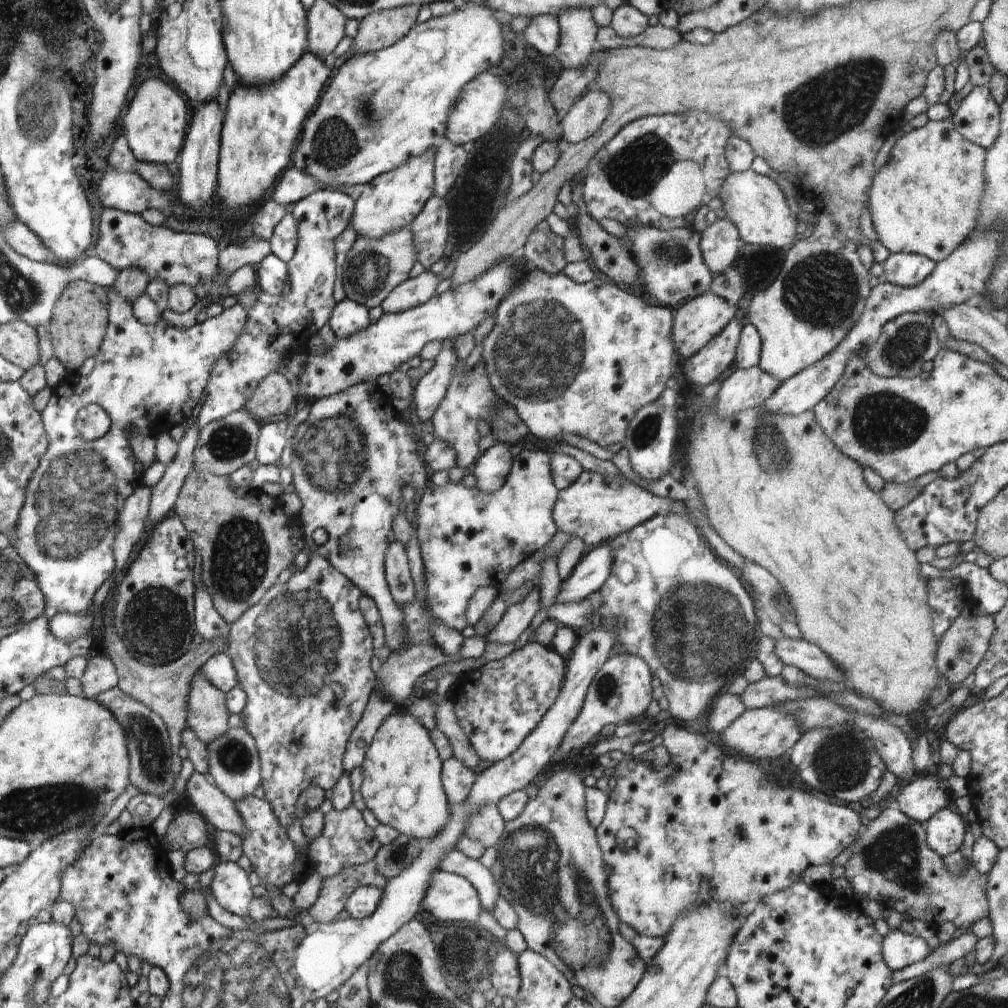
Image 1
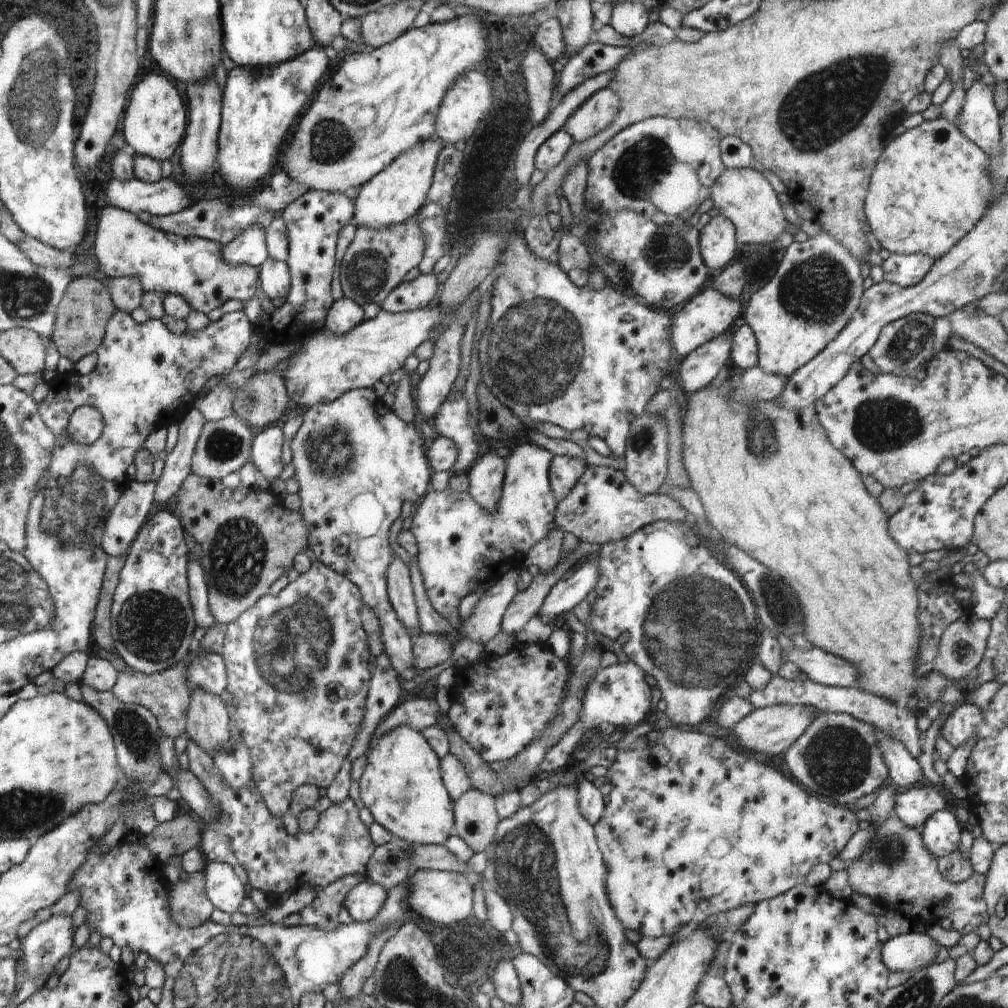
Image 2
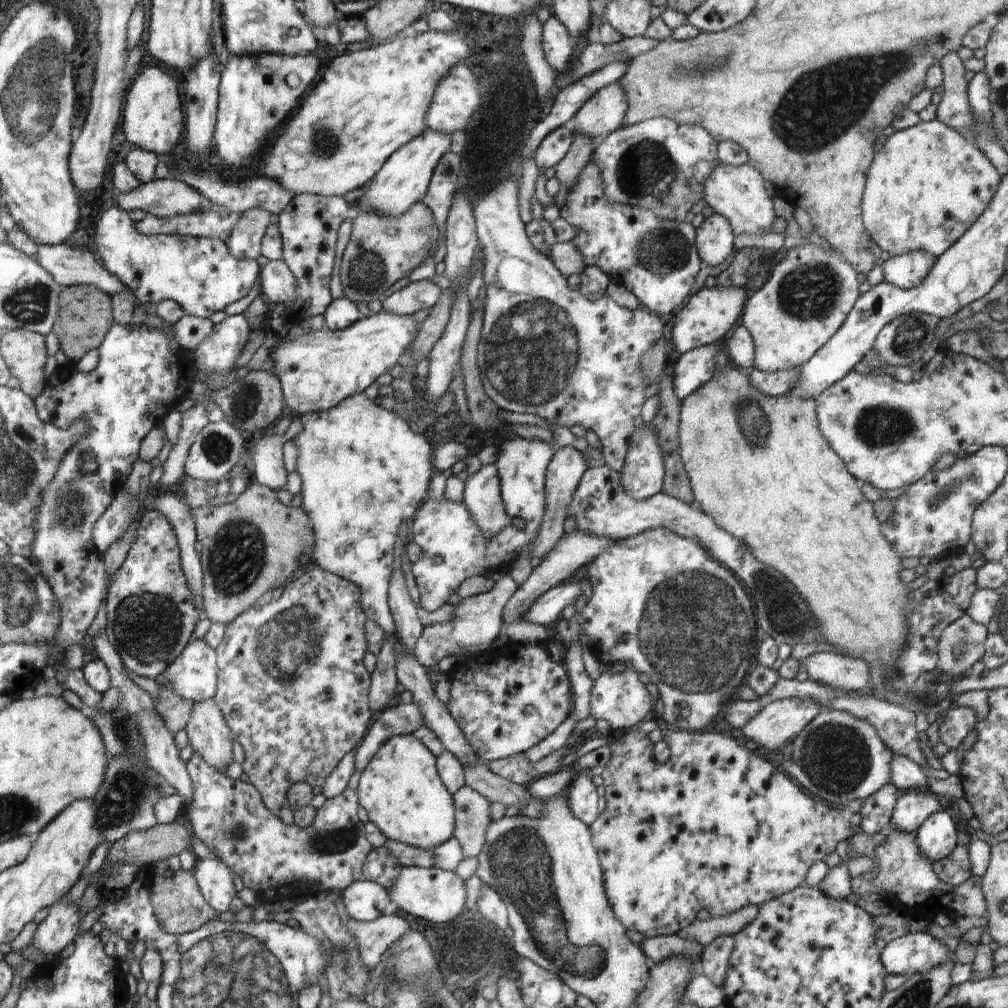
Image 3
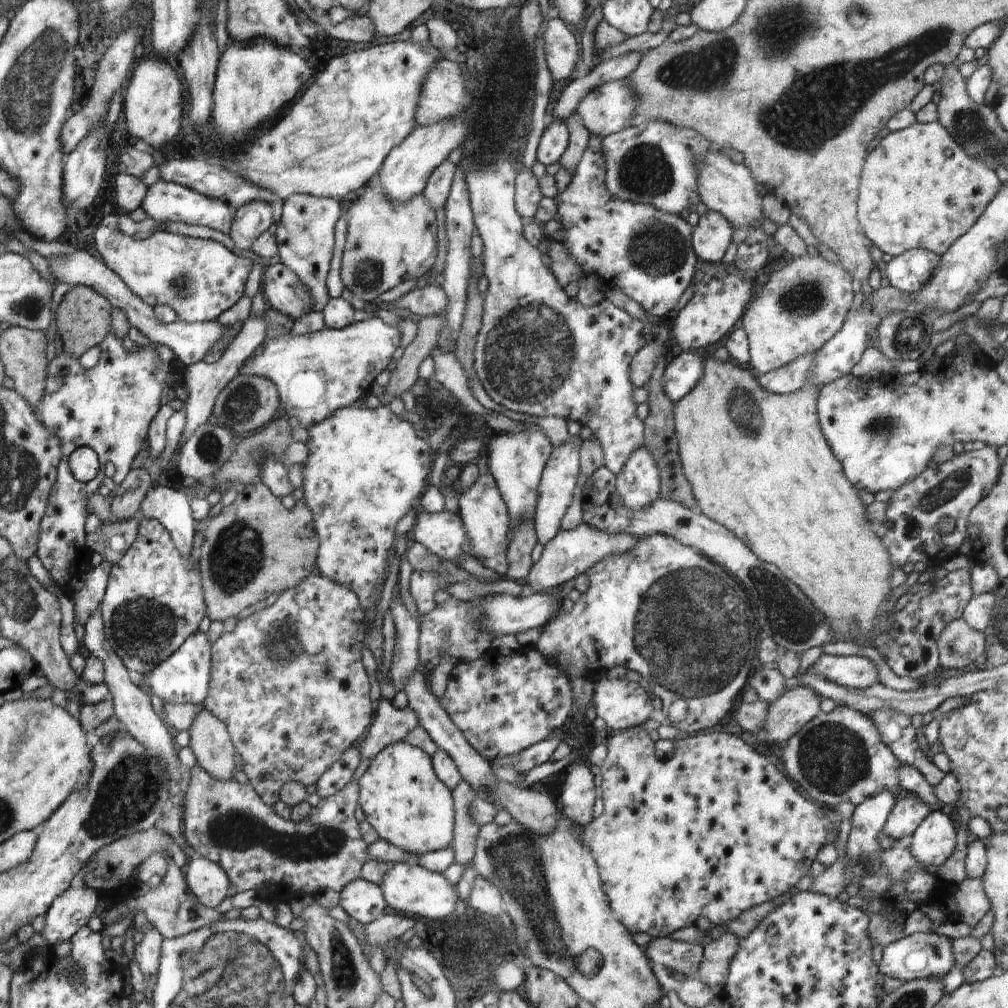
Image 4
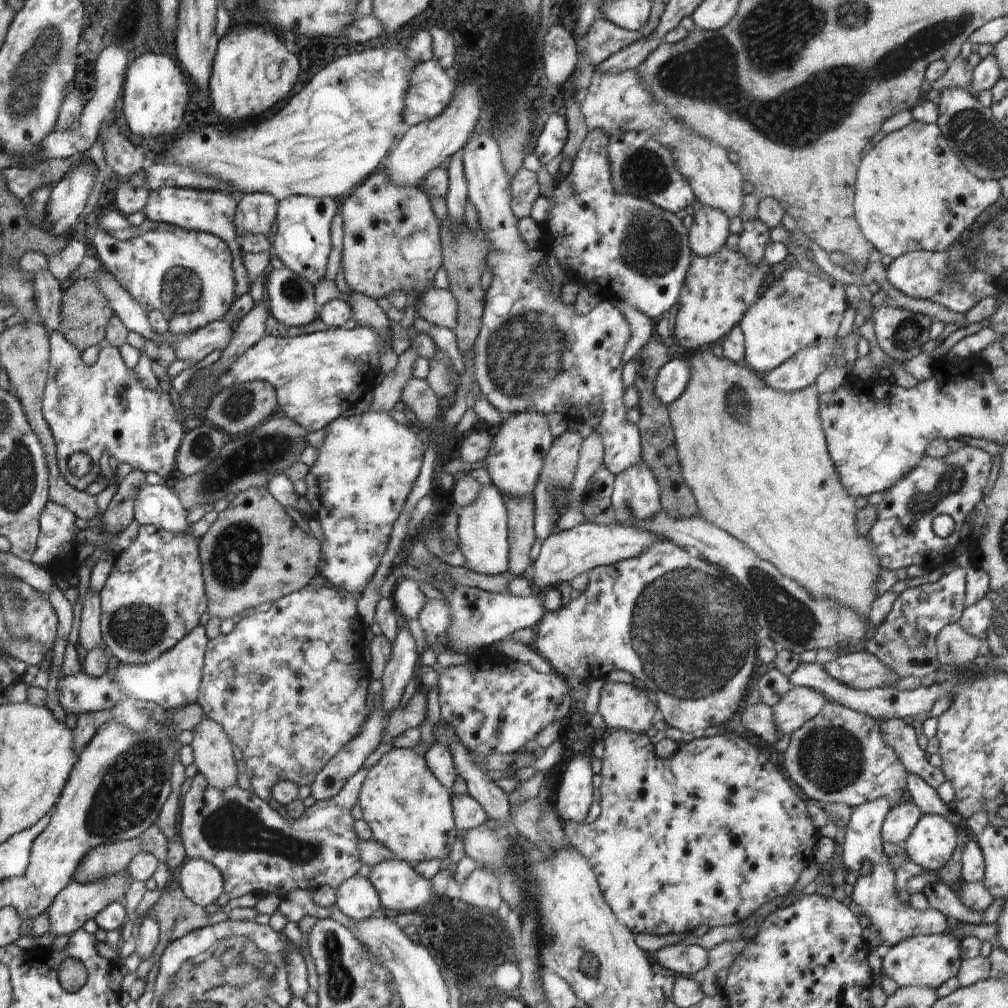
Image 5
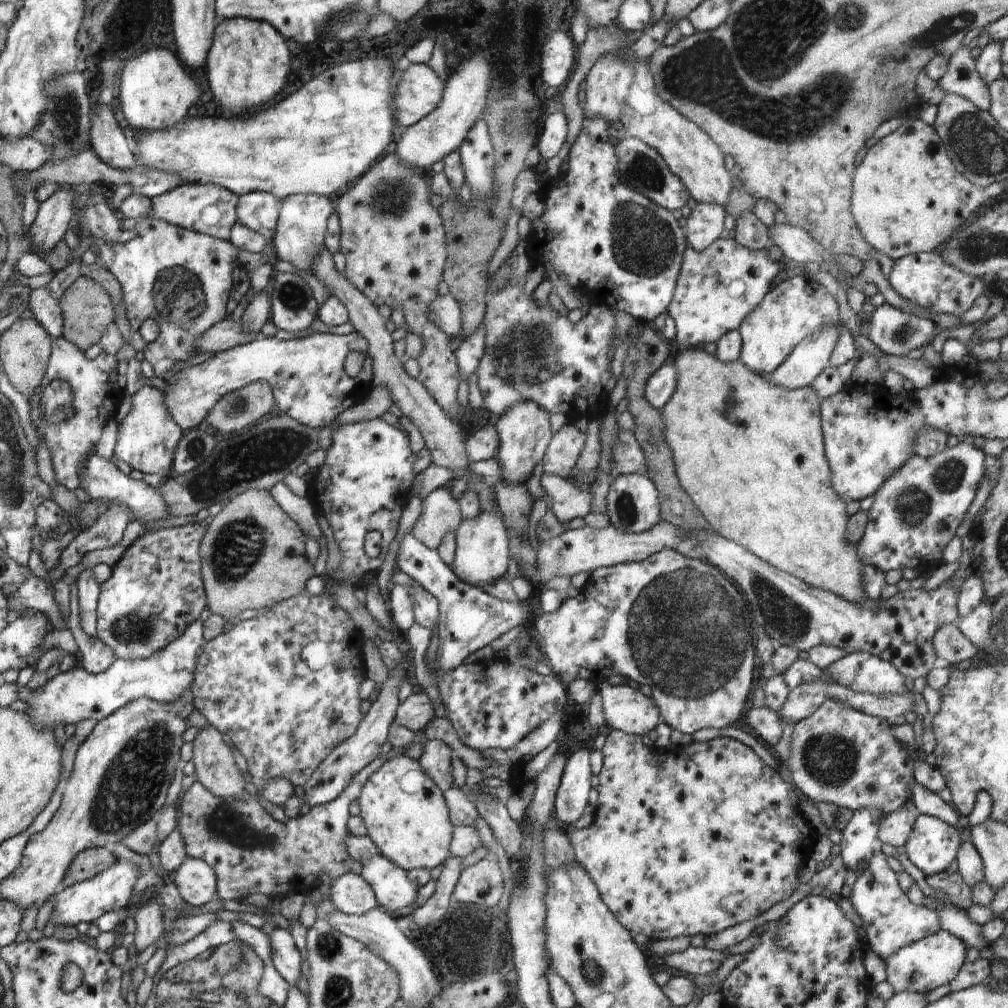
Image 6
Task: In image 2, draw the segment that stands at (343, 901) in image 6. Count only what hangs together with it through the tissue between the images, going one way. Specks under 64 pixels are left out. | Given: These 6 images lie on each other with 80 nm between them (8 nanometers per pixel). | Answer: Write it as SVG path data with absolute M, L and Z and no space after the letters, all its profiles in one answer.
M366 880L356 883L346 895L344 906L352 920L367 923L383 910L387 902L387 890L383 885Z

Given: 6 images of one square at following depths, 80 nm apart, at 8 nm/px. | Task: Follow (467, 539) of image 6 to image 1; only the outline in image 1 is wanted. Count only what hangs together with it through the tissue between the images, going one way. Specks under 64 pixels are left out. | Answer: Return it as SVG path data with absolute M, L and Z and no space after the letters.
M504 442L498 443L482 452L474 466L469 470L476 477L476 487L483 493L494 493L507 482L515 453Z

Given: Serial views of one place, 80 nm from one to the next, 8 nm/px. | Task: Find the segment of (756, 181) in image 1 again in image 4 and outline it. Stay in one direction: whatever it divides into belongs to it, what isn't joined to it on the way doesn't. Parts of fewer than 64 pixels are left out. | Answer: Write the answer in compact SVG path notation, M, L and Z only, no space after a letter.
M719 149L708 152L707 158L700 160L698 195L710 211L726 216L736 229L740 229L742 224L748 226L750 222L762 218L764 198L762 198L762 210L760 210L760 196L756 192L756 181L755 174L747 165L736 164Z

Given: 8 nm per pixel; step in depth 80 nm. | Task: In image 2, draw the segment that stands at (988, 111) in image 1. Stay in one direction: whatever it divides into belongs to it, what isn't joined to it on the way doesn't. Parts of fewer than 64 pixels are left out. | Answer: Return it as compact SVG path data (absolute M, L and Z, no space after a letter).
M976 81L967 88L961 113L954 124L991 157L1001 152L1000 118L993 101L993 87Z

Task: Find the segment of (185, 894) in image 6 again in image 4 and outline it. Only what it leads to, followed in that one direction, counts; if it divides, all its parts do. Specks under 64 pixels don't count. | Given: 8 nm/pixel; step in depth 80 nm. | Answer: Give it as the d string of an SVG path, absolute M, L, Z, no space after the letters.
M207 857L194 858L185 872L188 888L201 904L216 908L224 901L231 878L222 865Z

